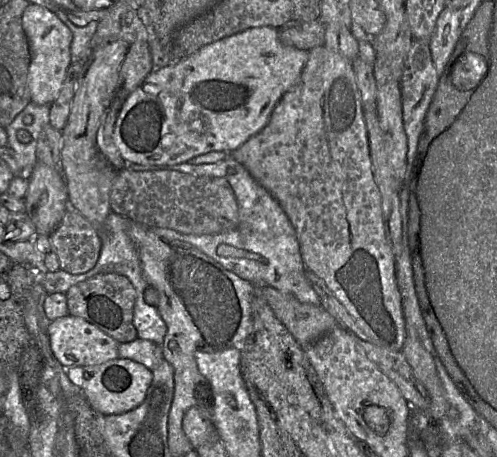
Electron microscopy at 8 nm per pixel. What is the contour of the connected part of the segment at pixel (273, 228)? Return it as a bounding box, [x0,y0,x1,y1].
[151,156,321,306]

